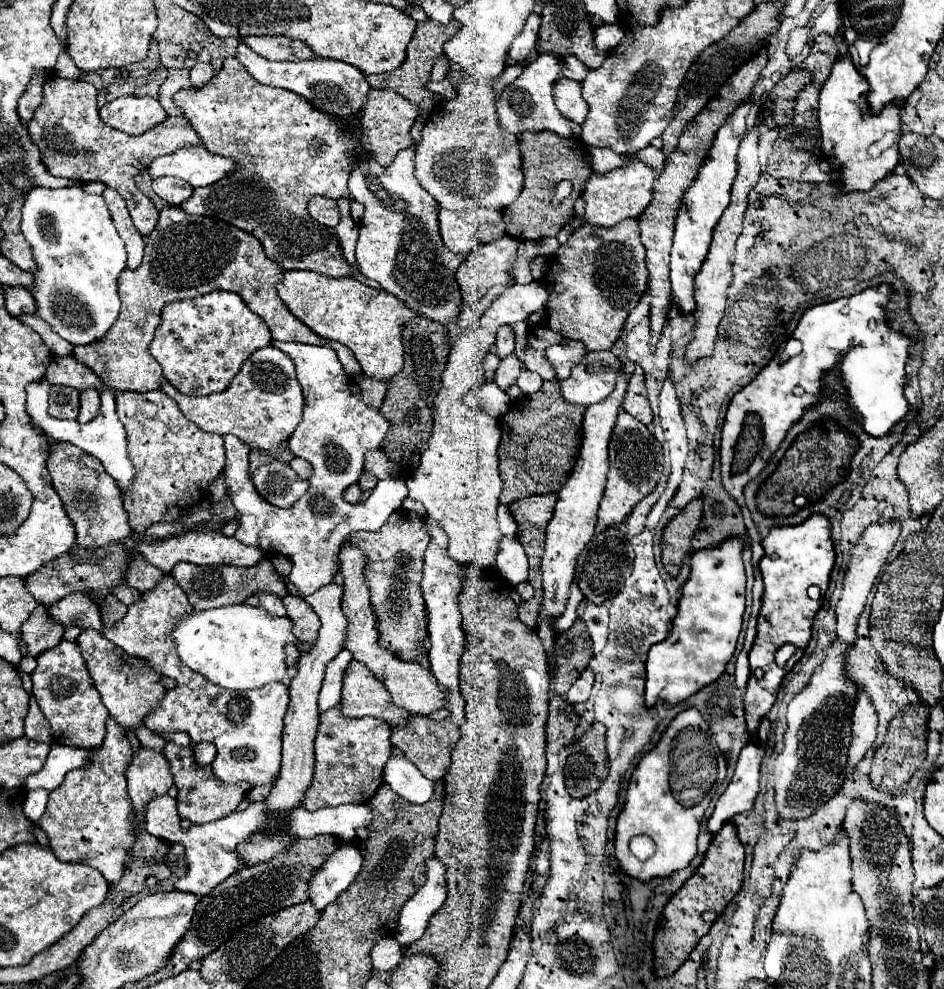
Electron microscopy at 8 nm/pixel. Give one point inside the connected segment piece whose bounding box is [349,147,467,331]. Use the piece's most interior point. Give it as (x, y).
(399, 246)

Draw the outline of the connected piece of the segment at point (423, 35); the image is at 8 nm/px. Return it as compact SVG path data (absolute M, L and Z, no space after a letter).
M427 19L425 23L417 23L417 29L415 29L415 33L413 33L413 39L411 39L411 43L407 45L407 59L403 61L403 65L401 65L399 69L391 71L391 73L369 75L369 77L367 77L369 85L371 85L371 87L377 87L377 89L393 89L393 91L397 91L401 97L405 97L405 99L409 99L409 101L413 101L413 103L417 103L417 105L421 107L423 113L419 115L419 119L421 119L421 117L427 117L427 115L429 115L429 109L431 109L431 97L433 97L433 95L431 95L429 91L425 91L423 85L429 81L433 63L437 61L437 57L443 55L443 45L445 45L451 37L455 37L455 33L457 33L459 27L461 27L461 23L455 21L455 19L453 19L451 23L447 23L447 25L443 25L443 23L435 21L435 19Z

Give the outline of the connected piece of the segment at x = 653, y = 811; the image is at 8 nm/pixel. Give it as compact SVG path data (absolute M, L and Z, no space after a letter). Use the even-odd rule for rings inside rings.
M691 707L691 709L685 709L681 711L667 727L667 731L661 735L659 743L647 753L643 755L643 759L639 761L639 765L635 767L633 775L631 775L631 781L629 781L629 789L627 789L627 801L625 801L625 807L623 811L619 813L619 819L617 819L617 835L615 835L615 857L619 859L621 863L621 869L631 875L631 877L637 877L641 881L649 881L653 877L669 877L673 871L677 869L683 869L689 865L689 861L697 855L697 837L699 837L699 825L701 825L701 819L703 819L703 813L709 805L709 801L705 799L707 793L715 787L715 773L713 777L709 775L705 779L705 789L701 789L701 797L703 801L697 801L697 795L695 795L695 803L693 807L687 807L687 805L679 805L677 799L673 797L671 793L671 787L669 787L669 753L671 753L671 741L673 737L685 729L685 727L695 727L695 729L701 729L703 731L703 737L705 739L711 739L711 731L709 731L709 725L703 721L703 715L699 713L699 709ZM635 835L649 835L657 849L655 849L655 855L649 857L647 861L639 861L637 857L631 855L629 851L629 839L635 837Z

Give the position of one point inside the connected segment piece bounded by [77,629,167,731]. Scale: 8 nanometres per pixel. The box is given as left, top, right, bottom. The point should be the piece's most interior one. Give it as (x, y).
(130, 689)

